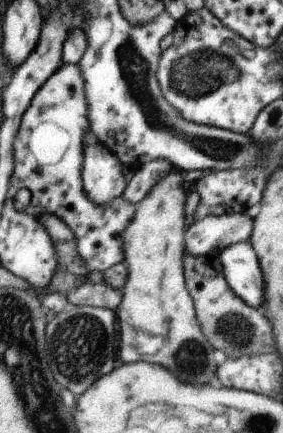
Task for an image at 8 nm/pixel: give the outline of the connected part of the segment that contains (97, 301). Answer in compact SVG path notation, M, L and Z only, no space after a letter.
M89 282L78 285L65 295L68 305L117 309L123 300L123 289L114 289L106 283Z

